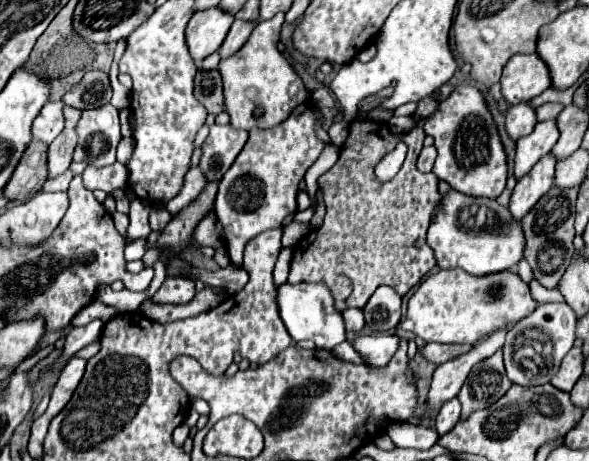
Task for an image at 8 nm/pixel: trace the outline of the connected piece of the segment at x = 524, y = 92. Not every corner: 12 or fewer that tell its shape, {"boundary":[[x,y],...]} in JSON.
{"boundary":[[538,54],[512,56],[500,78],[510,104],[550,88]]}

